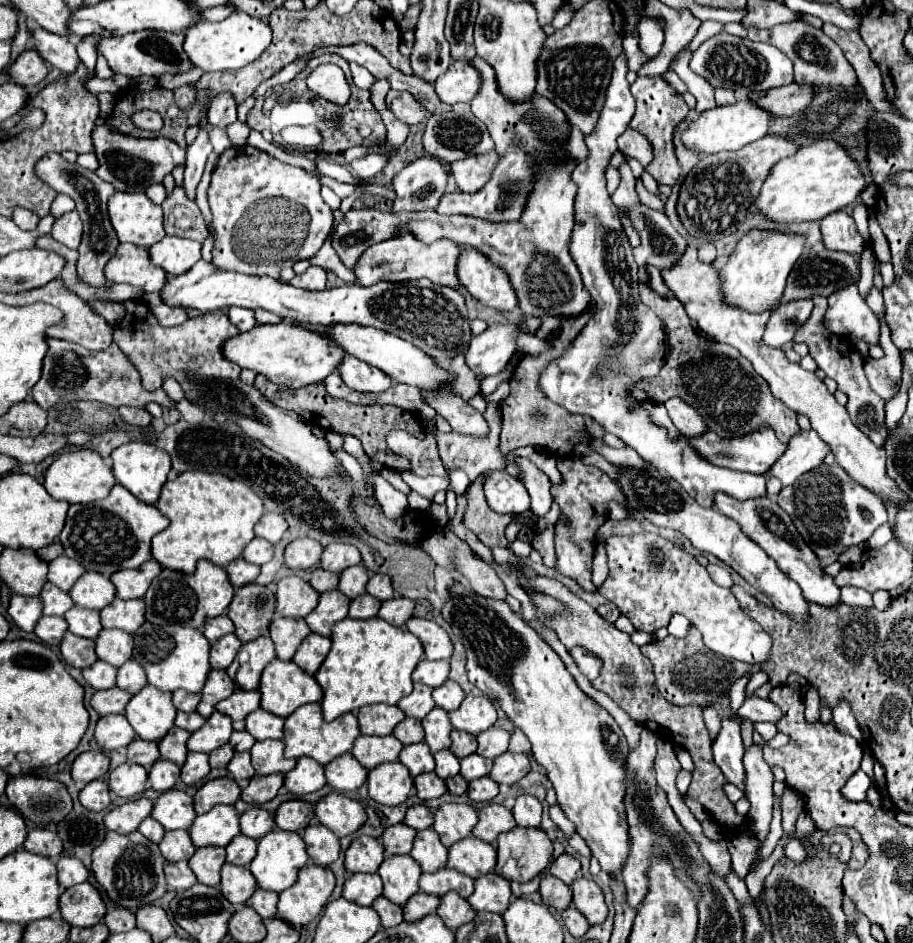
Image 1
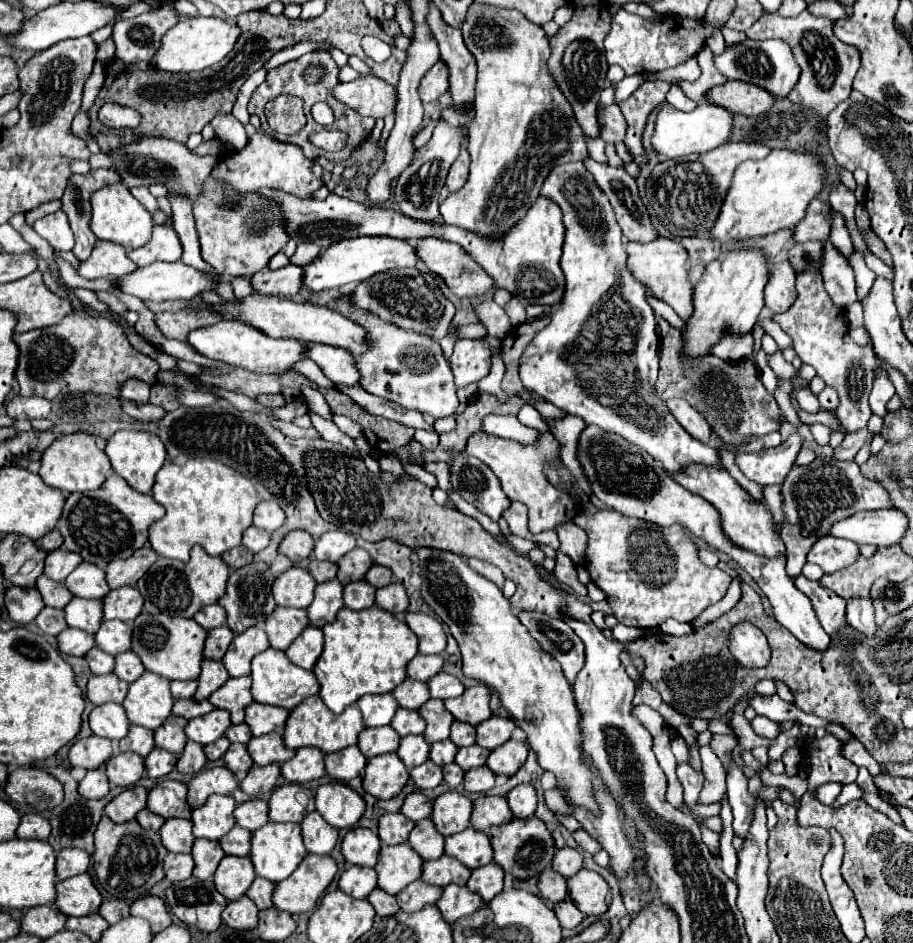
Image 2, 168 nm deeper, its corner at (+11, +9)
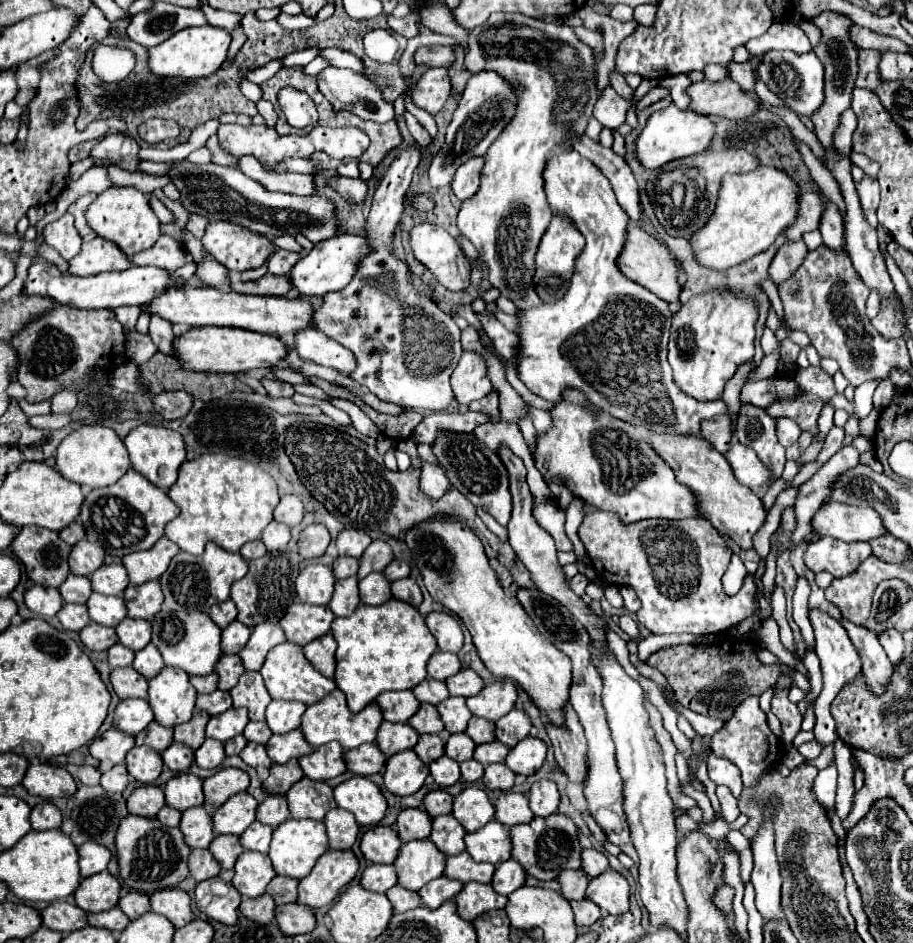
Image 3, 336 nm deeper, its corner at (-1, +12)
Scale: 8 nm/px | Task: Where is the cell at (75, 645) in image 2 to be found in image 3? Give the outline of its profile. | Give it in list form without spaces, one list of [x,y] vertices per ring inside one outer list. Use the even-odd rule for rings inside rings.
[[[89,622],[89,626],[85,626],[79,632],[79,638],[81,638],[83,646],[87,650],[93,650],[93,652],[109,650],[117,642],[113,628],[107,628],[107,626],[101,626],[101,624],[95,624],[95,622]]]

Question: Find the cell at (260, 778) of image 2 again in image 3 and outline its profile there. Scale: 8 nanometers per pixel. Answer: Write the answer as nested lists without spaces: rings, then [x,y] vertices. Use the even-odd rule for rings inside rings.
[[[291,760],[287,764],[273,764],[269,768],[269,778],[263,782],[263,790],[269,794],[285,794],[301,778],[303,772],[297,760]]]

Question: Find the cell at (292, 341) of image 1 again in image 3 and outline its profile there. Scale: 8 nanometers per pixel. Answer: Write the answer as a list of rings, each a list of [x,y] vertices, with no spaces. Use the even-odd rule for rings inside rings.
[[[191,328],[175,338],[175,356],[187,370],[199,372],[249,372],[253,368],[273,368],[289,354],[285,342],[271,334],[251,332],[243,328]]]

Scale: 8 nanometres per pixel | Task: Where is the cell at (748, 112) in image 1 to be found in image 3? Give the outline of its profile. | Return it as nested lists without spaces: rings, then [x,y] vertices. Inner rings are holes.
[[[671,104],[649,116],[647,126],[643,128],[641,136],[637,138],[637,158],[641,160],[641,164],[645,168],[653,170],[671,160],[701,154],[701,152],[709,150],[713,136],[715,136],[715,124],[713,124],[711,116],[693,112],[693,110],[679,110],[675,104]]]

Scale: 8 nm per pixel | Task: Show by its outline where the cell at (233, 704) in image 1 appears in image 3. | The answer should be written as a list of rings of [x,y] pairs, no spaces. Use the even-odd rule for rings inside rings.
[[[243,672],[237,686],[229,690],[233,698],[233,706],[245,706],[249,710],[251,720],[265,720],[265,708],[271,702],[271,696],[263,684],[259,672]]]

